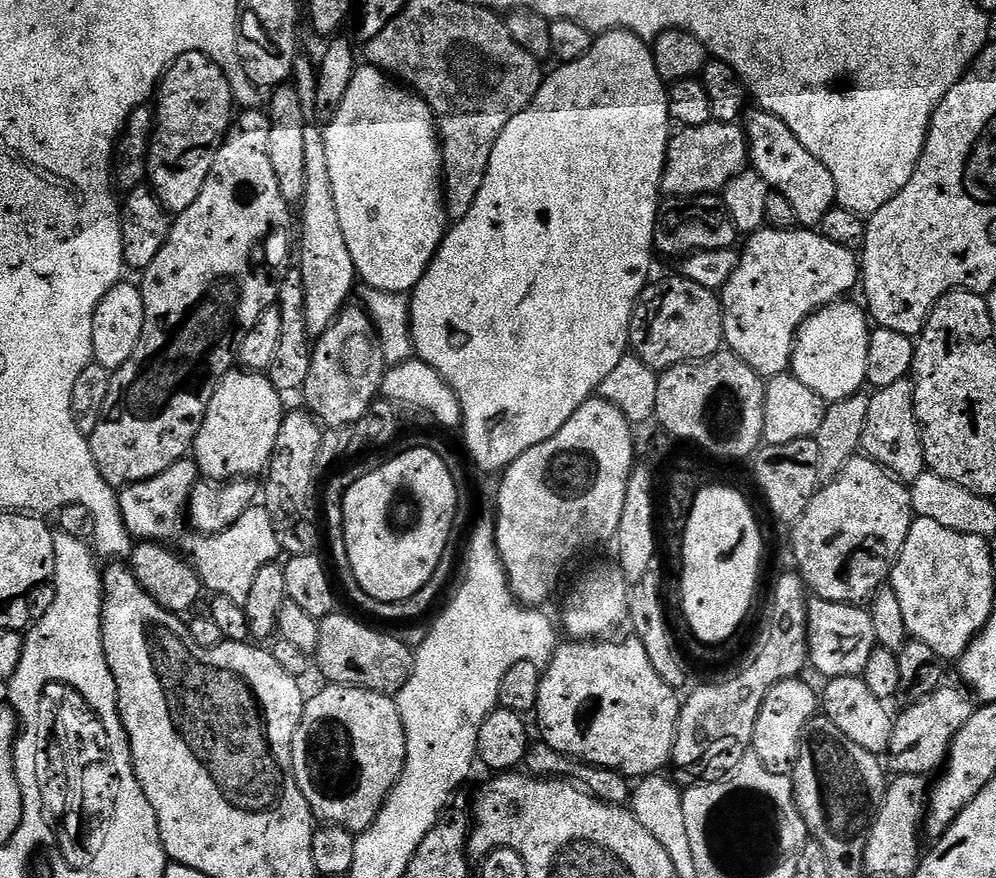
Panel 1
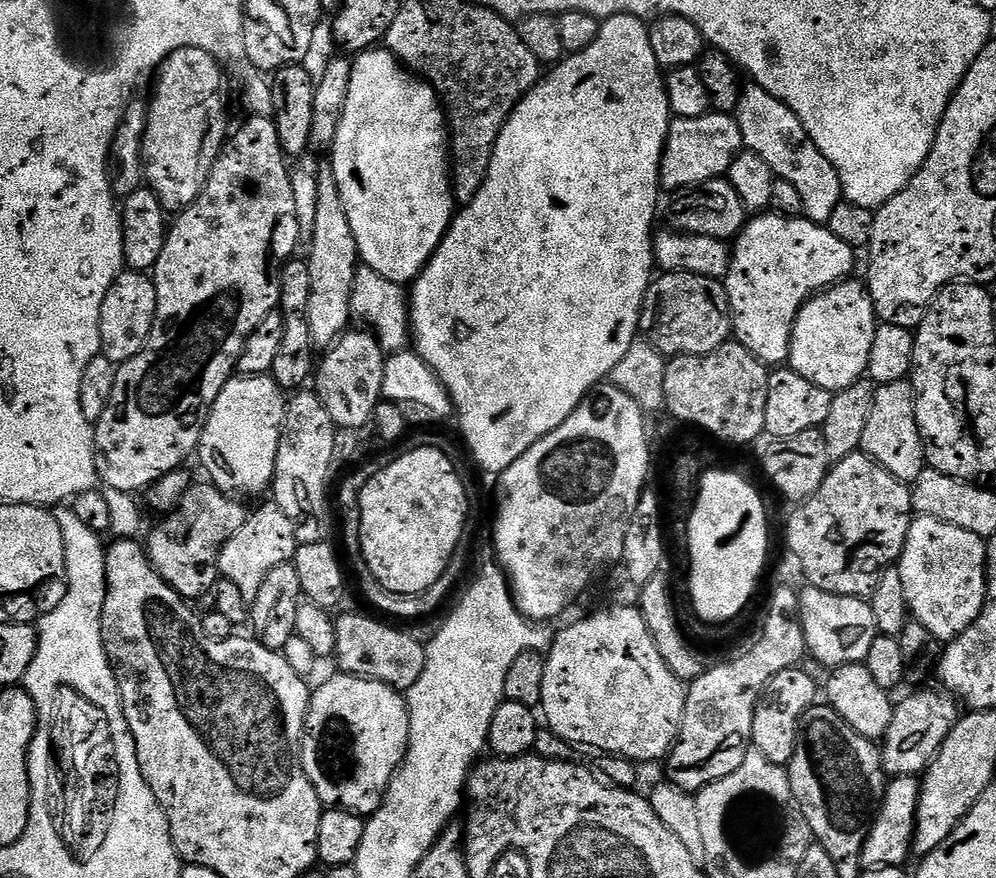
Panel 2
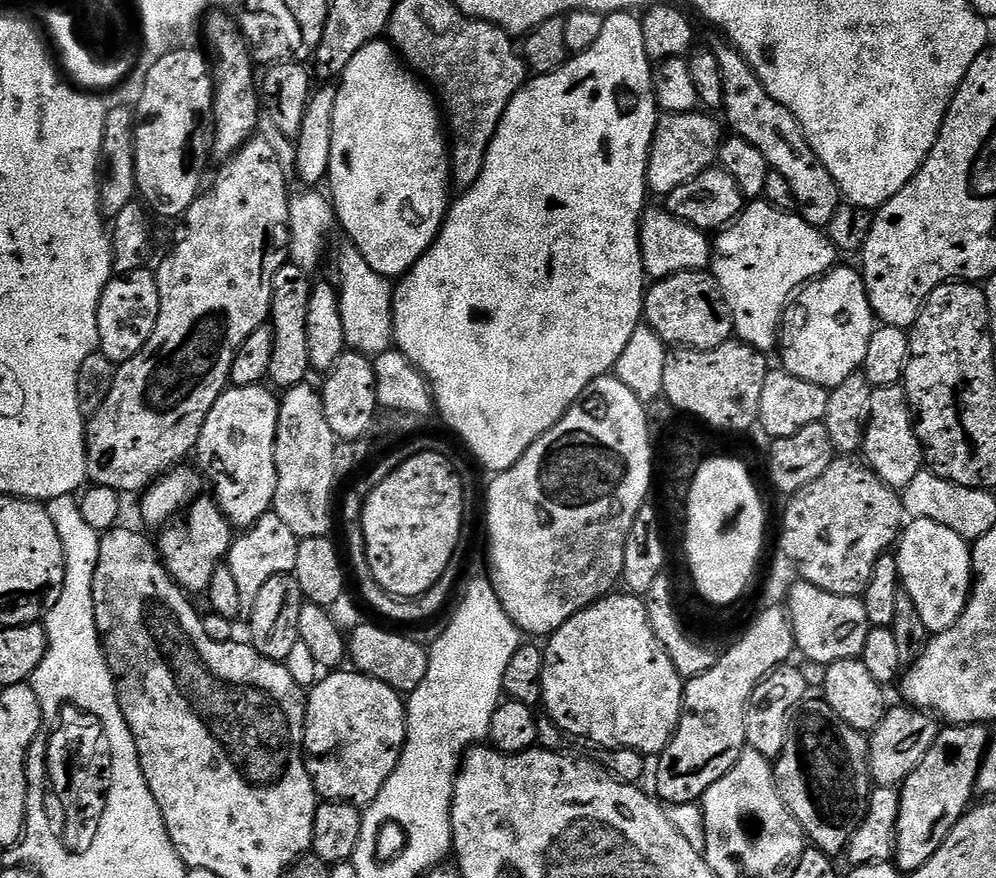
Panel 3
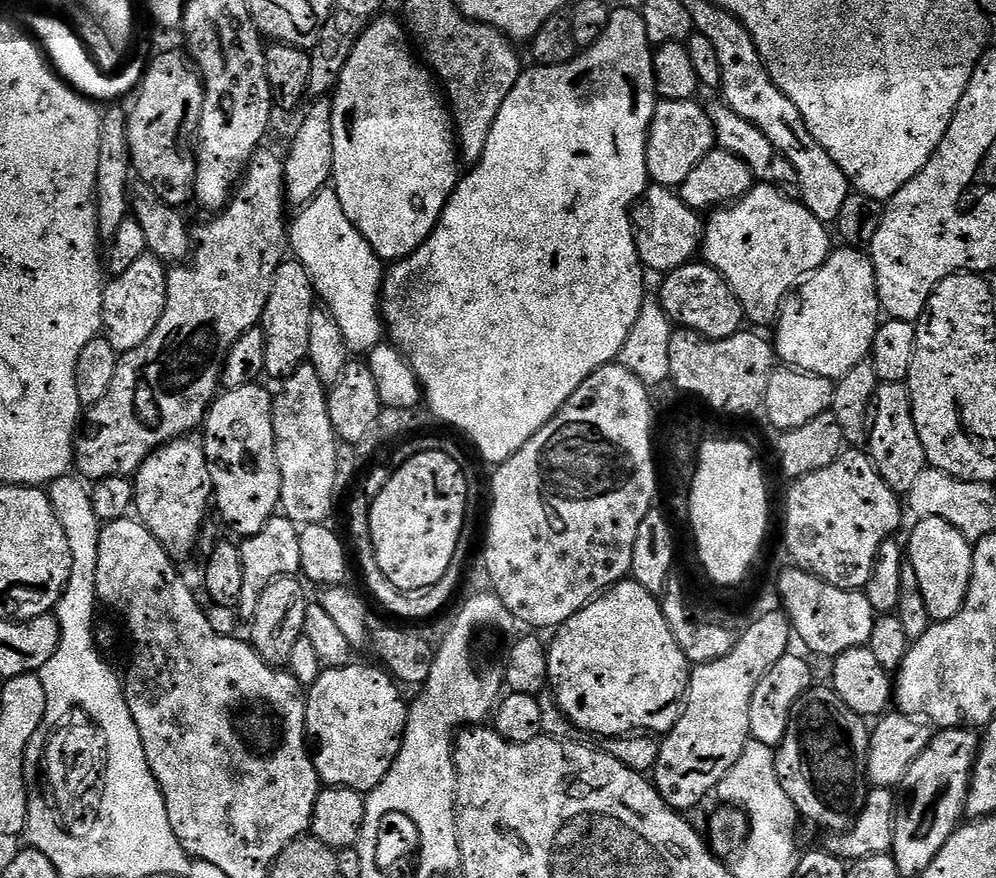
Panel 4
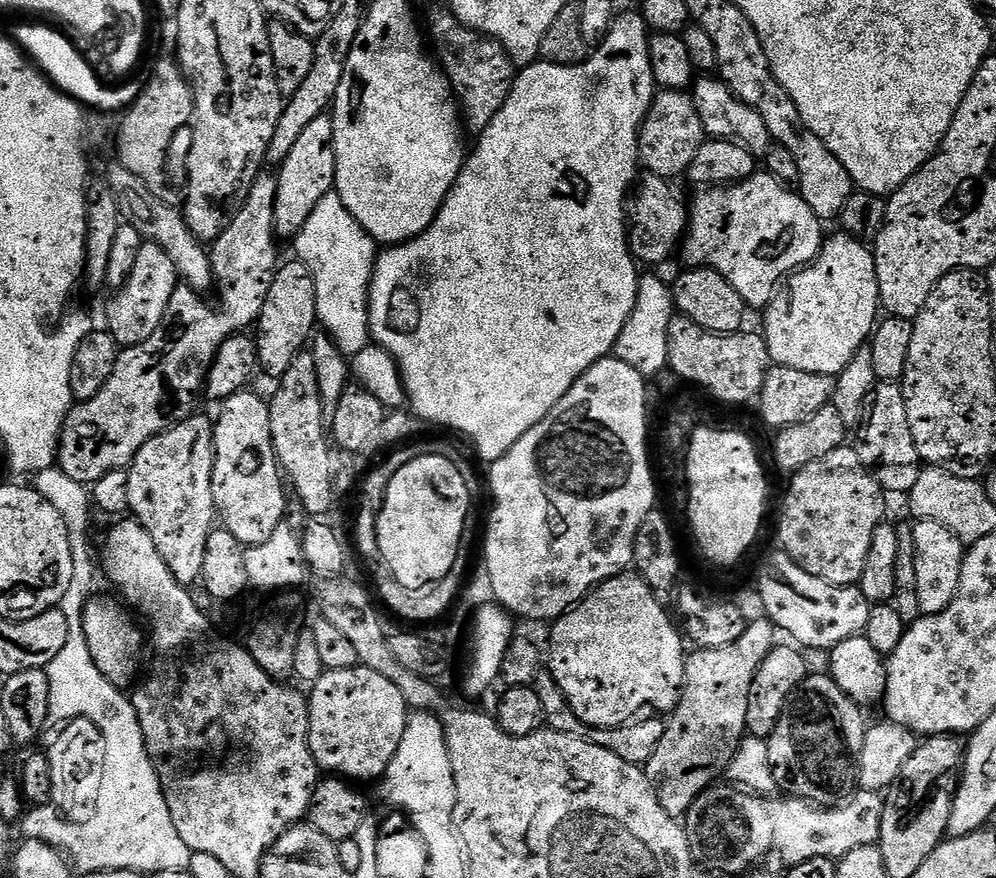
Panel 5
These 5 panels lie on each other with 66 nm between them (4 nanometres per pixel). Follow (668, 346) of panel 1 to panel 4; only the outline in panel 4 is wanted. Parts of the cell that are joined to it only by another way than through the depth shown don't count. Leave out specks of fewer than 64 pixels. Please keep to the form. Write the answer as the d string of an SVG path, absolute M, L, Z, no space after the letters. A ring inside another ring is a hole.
M703 262L684 264L667 273L658 301L673 325L706 340L725 340L742 328L742 314L728 284L710 265Z

